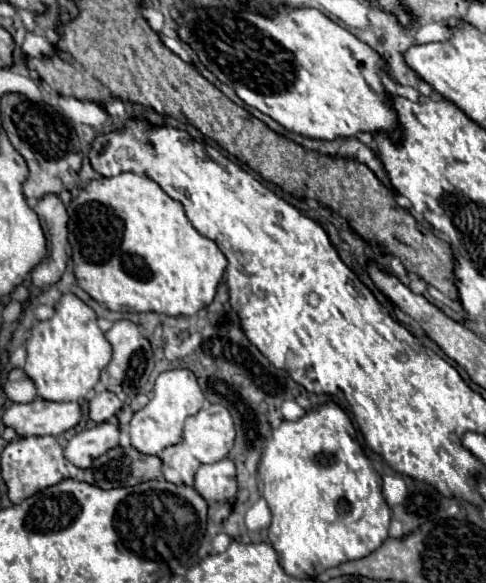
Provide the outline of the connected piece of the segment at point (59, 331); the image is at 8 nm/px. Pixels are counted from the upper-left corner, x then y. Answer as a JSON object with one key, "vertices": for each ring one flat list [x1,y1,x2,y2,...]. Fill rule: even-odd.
{"vertices":[[72,293,62,295,62,299,56,305,56,313,54,313,54,317,50,321,38,321,32,327,26,351,28,351,28,359,26,359,24,371,34,381,38,395,42,399,48,399,48,401,82,401,86,397,86,393,98,383,100,371,112,359,112,347,106,341,104,333,98,329,94,311]]}

